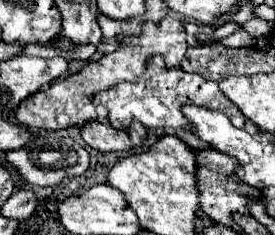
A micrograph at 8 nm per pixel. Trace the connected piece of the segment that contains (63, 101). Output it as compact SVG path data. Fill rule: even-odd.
M165 16L159 26L153 26L149 22L143 24L143 32L139 36L127 36L121 42L121 48L113 54L105 54L101 60L89 62L81 72L67 76L59 82L55 82L51 88L41 90L37 94L33 94L31 98L23 100L23 106L19 106L17 110L17 120L27 126L27 128L43 128L43 130L61 130L61 128L69 128L69 126L83 126L83 122L93 122L97 120L95 116L95 104L93 104L93 96L101 90L109 90L113 88L117 82L133 82L139 76L145 74L145 64L151 56L155 54L163 54L165 62L171 68L179 68L181 60L185 58L189 44L187 44L187 32L183 28L183 24L173 18L173 16Z

